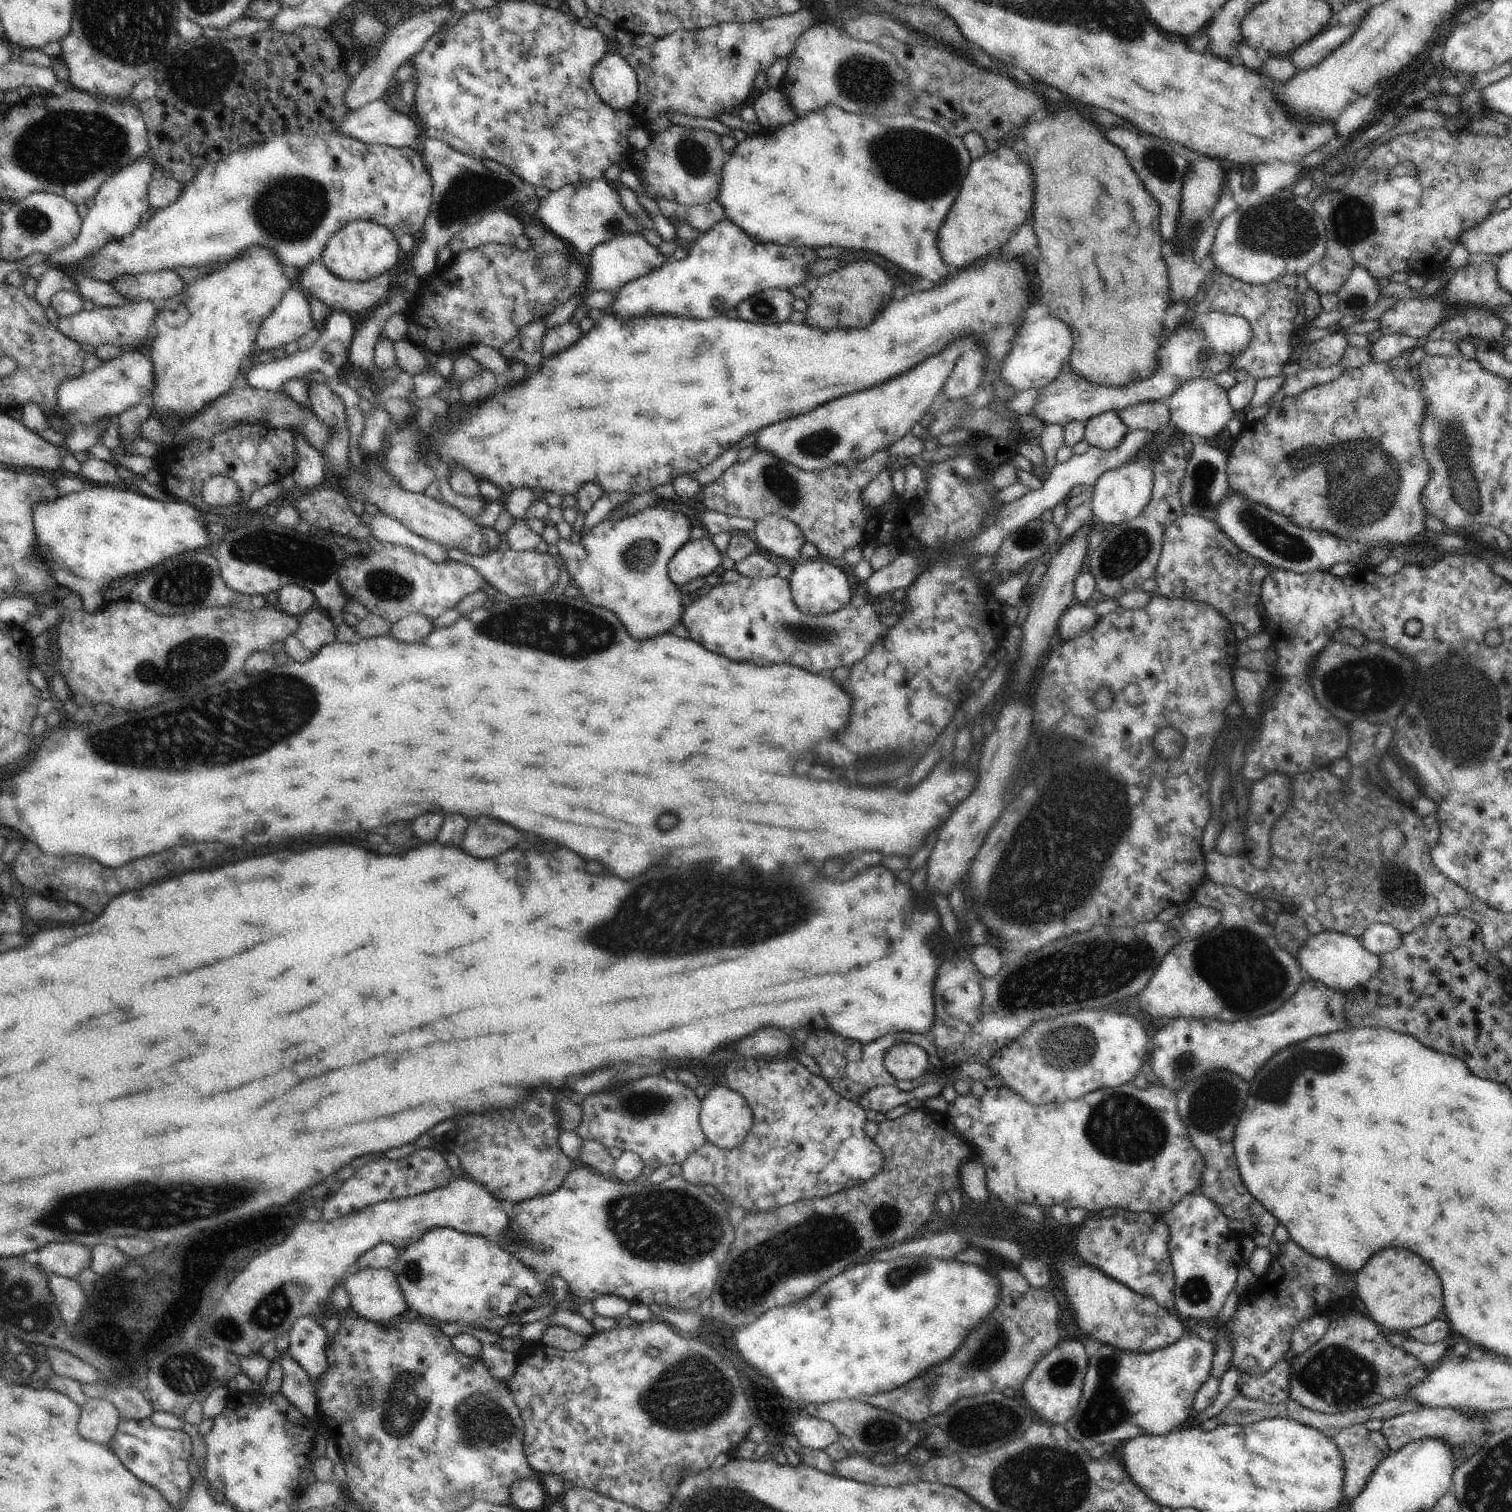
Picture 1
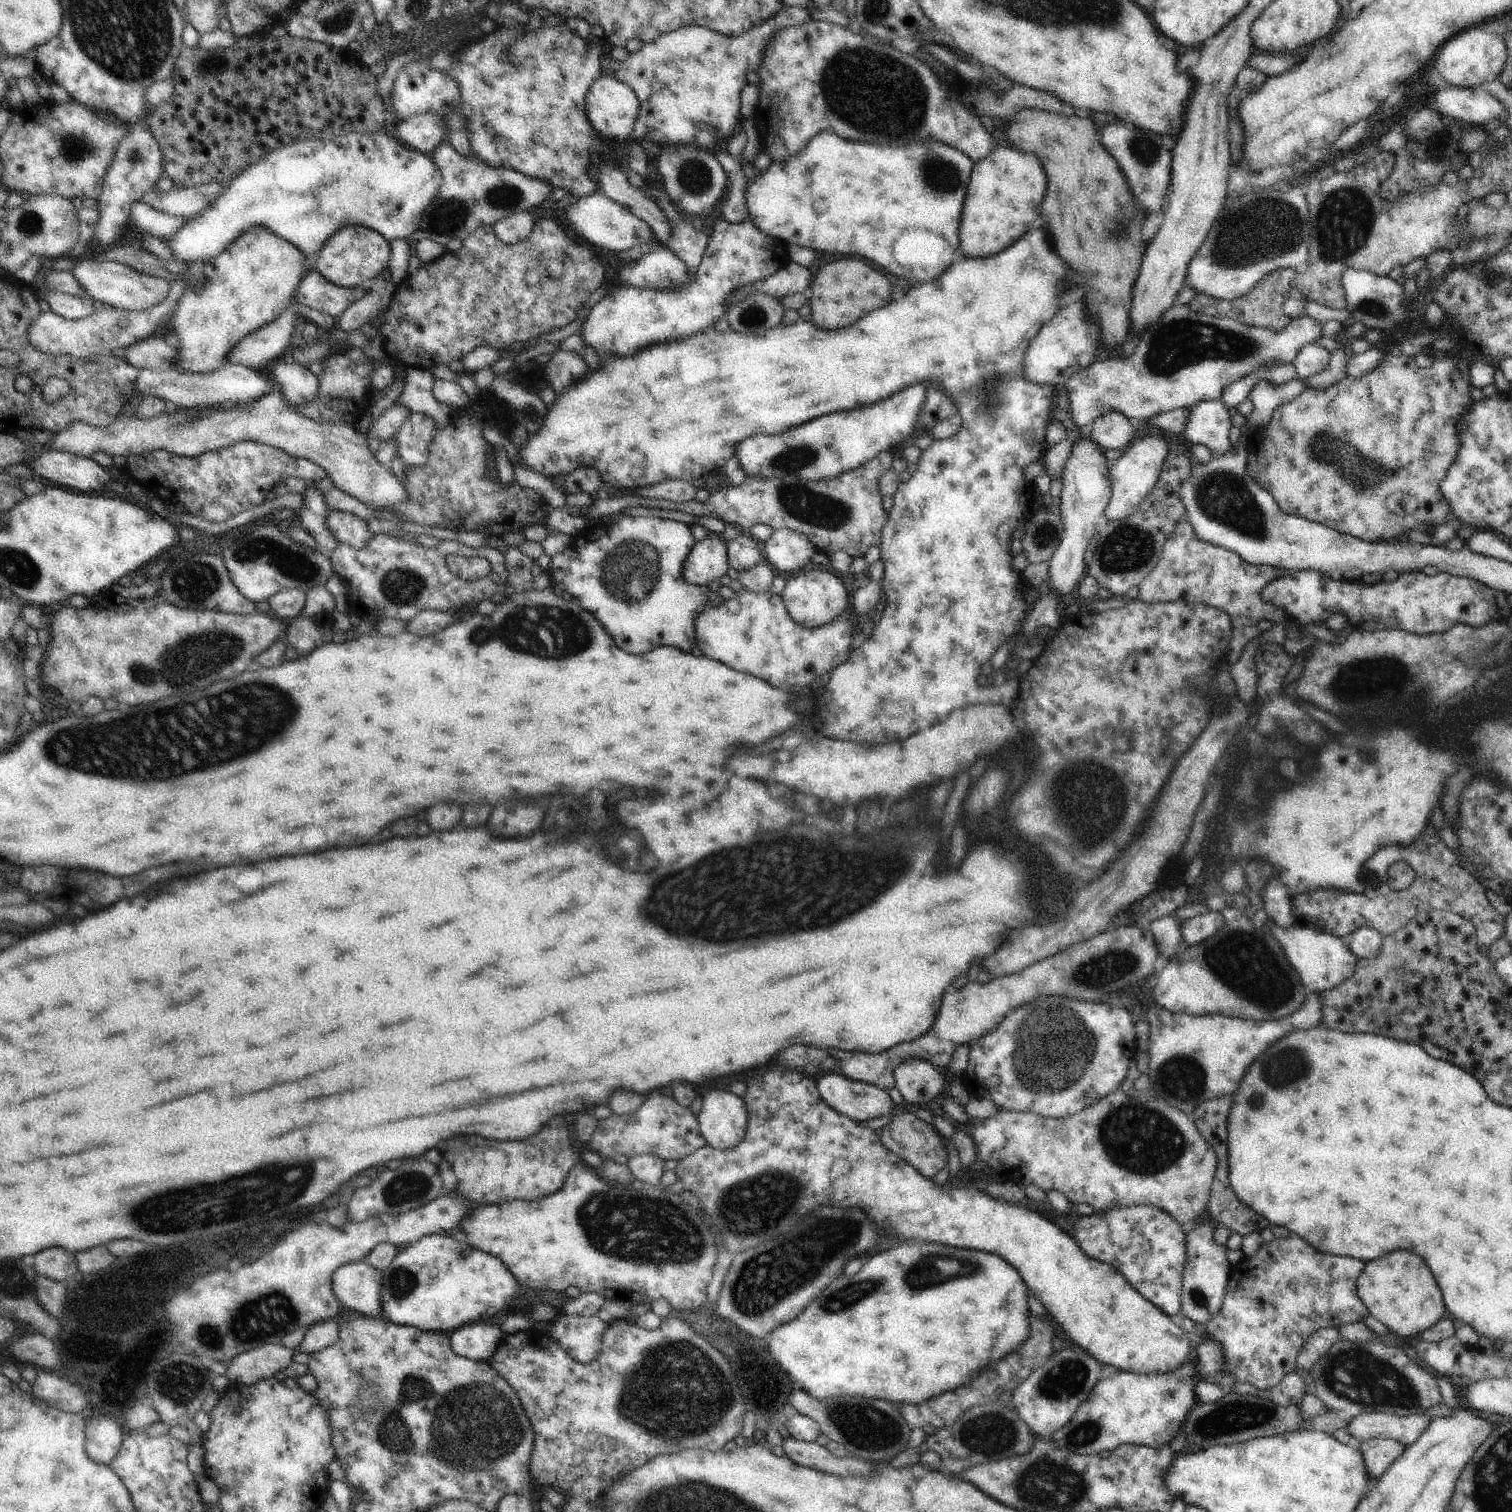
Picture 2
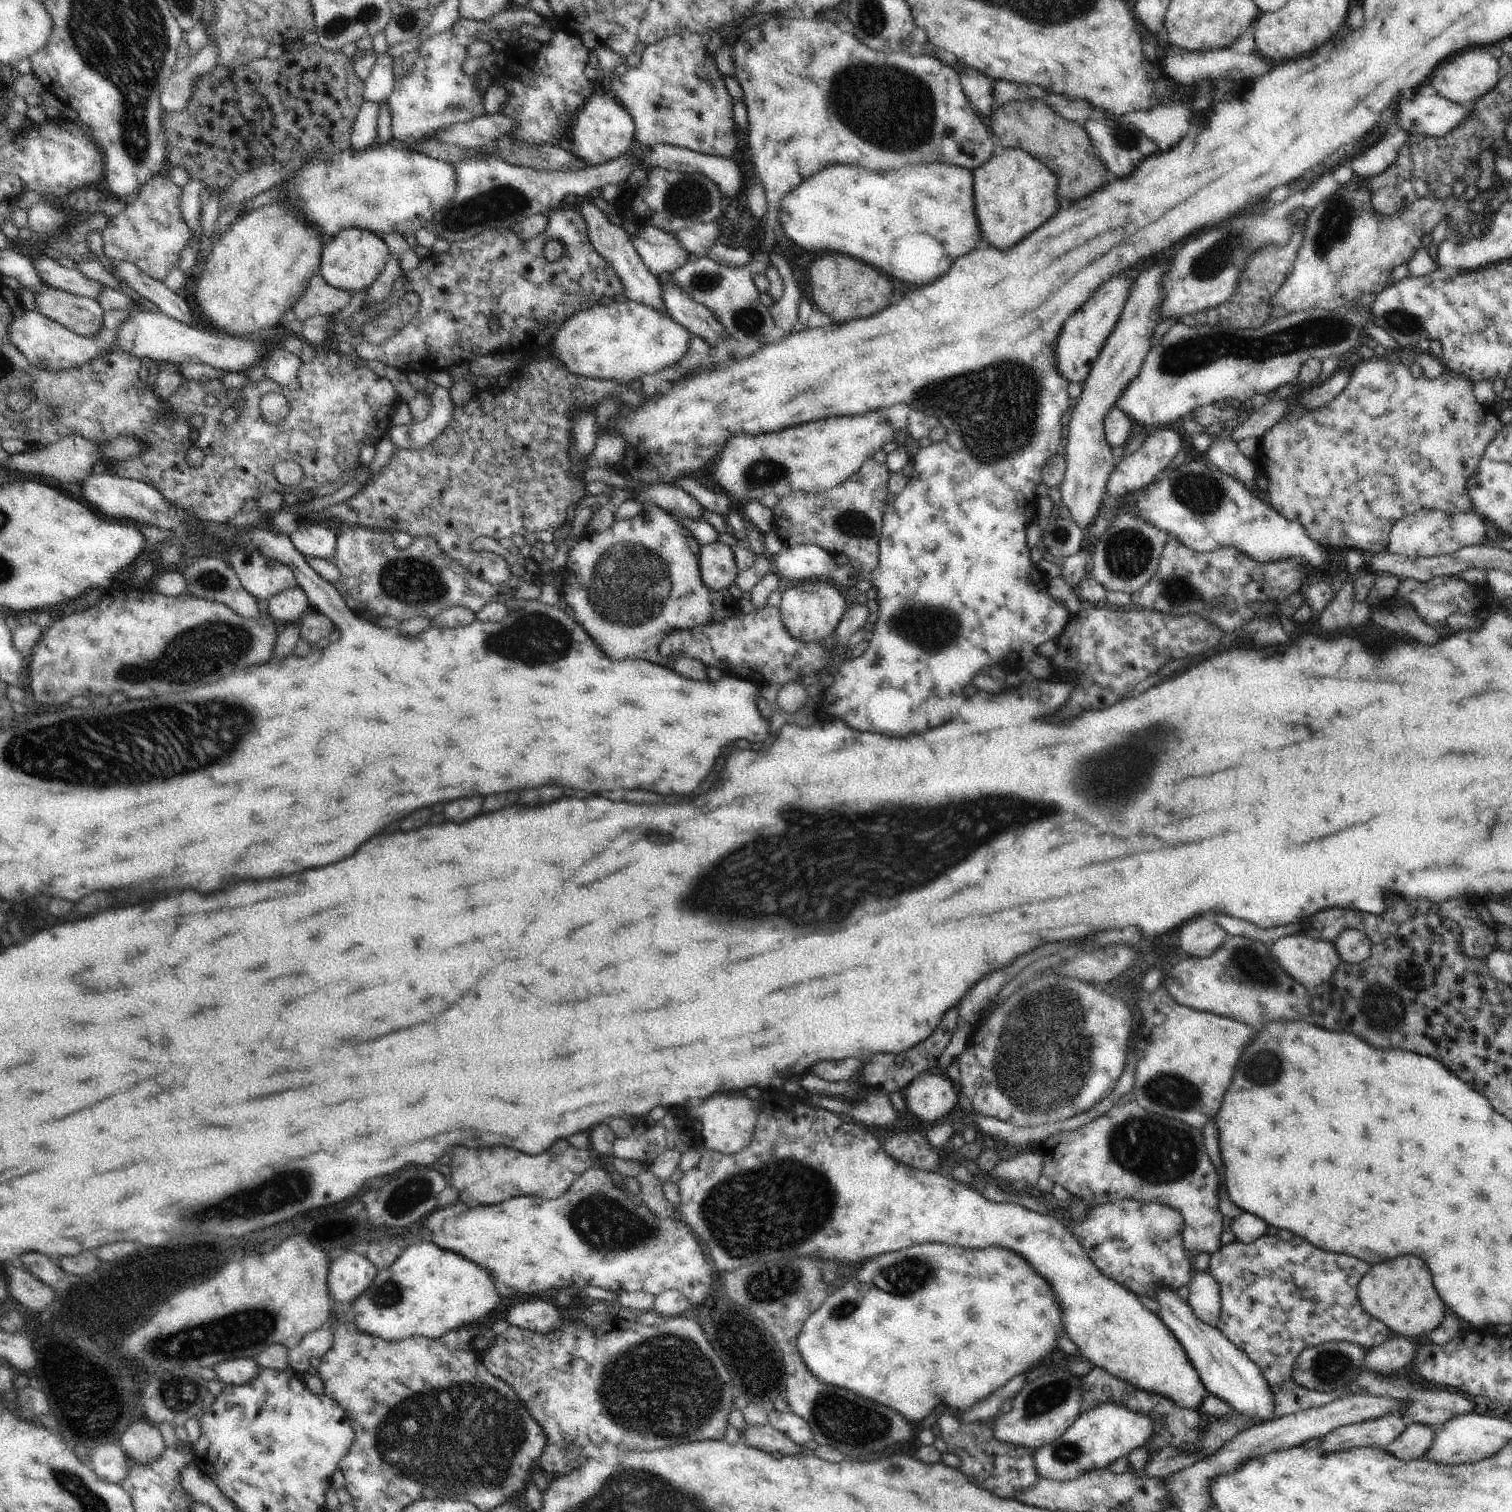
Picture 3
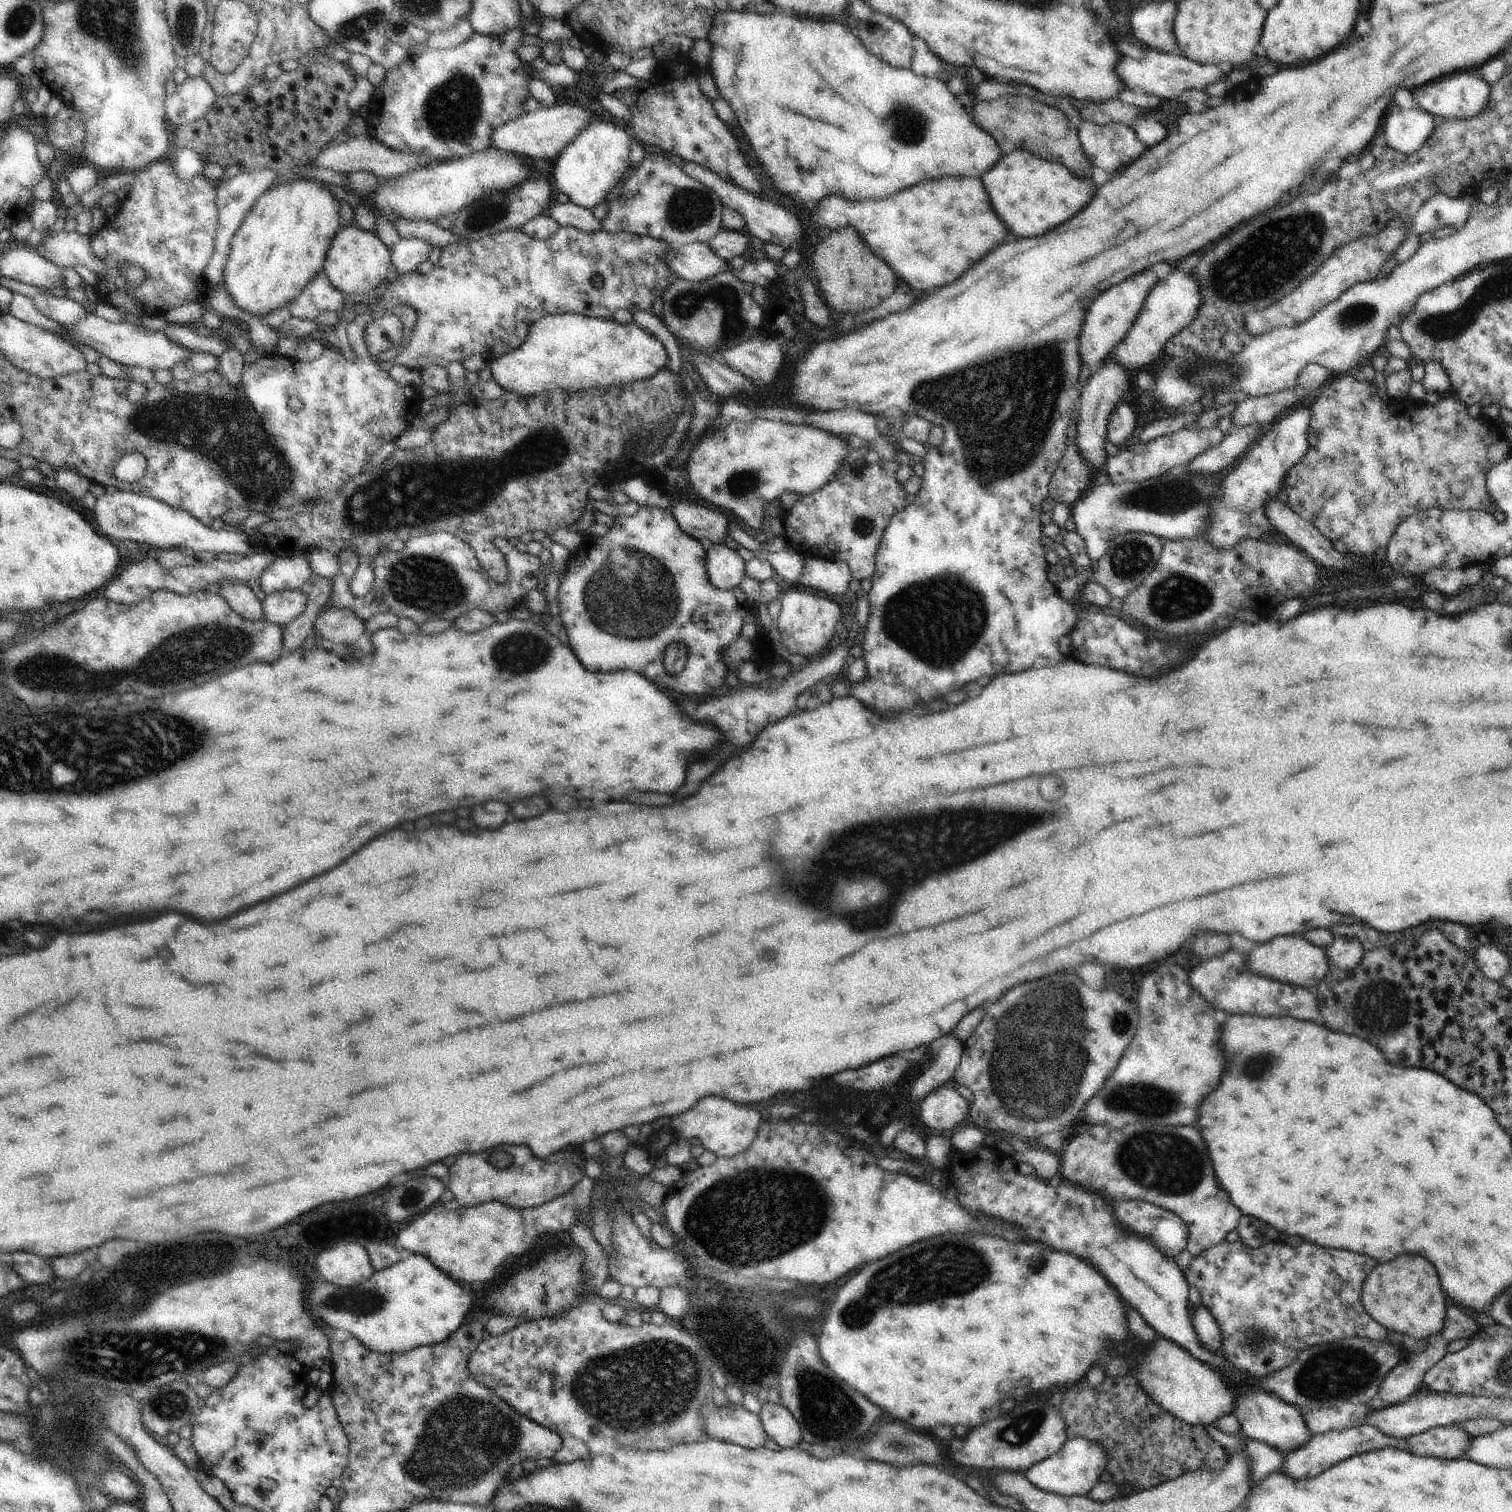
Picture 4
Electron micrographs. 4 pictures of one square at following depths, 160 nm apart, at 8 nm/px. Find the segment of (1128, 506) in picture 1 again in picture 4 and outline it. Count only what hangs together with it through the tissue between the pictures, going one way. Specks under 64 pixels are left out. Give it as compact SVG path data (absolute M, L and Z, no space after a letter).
M1216 426L1211 429L1180 429L1175 433L1152 439L1147 443L1137 442L1127 450L1119 452L1115 457L1109 457L1105 469L1105 477L1112 483L1139 483L1144 479L1161 477L1164 473L1176 467L1185 467L1198 455L1218 446L1224 437Z

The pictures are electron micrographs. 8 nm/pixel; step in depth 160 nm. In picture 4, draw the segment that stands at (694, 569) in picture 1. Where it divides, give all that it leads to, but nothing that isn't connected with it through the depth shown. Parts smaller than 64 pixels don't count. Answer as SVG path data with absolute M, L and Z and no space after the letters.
M726 544L714 545L707 551L706 570L710 582L723 591L739 586L746 576L746 563L737 550Z

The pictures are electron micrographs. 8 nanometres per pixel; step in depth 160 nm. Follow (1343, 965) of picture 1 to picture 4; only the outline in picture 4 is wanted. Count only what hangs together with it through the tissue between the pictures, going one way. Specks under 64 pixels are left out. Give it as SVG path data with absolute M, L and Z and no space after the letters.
M1282 936L1272 940L1270 944L1258 946L1248 964L1247 969L1259 977L1269 978L1281 983L1304 987L1313 990L1314 987L1328 974L1331 969L1327 954L1322 948L1316 948L1314 944L1306 942L1298 936Z

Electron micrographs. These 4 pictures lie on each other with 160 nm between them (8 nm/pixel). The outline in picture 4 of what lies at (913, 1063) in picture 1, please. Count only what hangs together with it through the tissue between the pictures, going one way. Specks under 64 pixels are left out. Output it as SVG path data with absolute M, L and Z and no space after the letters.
M954 1083L939 1086L922 1102L920 1116L926 1126L942 1130L944 1134L963 1128L969 1118L971 1104L956 1090Z

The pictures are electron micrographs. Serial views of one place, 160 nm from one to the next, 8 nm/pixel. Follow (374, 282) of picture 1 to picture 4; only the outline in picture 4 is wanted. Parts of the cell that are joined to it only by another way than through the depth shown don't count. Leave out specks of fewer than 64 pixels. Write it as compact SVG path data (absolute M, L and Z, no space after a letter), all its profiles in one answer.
M323 272L311 280L287 307L292 315L305 321L315 321L326 311L342 313L345 309L342 293Z

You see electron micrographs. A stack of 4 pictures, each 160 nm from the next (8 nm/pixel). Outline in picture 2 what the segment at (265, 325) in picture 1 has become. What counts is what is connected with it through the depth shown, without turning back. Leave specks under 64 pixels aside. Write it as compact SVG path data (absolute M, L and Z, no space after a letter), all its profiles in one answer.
M295 306L289 307L277 320L240 340L230 352L228 363L242 364L254 370L269 368L293 348L290 340L299 318Z

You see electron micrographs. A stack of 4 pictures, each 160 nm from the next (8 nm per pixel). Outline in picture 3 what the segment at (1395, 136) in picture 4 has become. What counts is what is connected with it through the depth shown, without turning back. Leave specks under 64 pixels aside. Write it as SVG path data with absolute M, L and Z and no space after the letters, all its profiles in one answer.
M1416 94L1412 102L1402 100L1398 126L1410 135L1440 138L1453 129L1470 111L1470 105L1454 104L1441 96Z

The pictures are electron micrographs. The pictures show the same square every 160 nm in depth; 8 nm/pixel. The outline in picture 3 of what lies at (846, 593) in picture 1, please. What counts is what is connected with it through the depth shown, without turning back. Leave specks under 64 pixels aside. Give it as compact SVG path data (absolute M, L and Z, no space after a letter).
M814 580L802 582L784 591L781 594L779 611L782 624L791 637L806 643L822 643L826 636L835 631L842 615L847 611L846 606L844 597L834 586L824 583L823 580Z

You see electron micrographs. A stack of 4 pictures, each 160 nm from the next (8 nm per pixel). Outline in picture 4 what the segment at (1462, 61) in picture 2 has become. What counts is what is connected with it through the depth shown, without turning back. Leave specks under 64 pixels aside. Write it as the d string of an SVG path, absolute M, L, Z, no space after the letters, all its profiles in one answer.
M1470 70L1454 74L1454 78L1447 76L1442 80L1424 84L1422 88L1414 90L1414 102L1418 108L1425 110L1438 121L1446 119L1469 119L1475 117L1488 104L1491 86L1482 80L1478 70Z

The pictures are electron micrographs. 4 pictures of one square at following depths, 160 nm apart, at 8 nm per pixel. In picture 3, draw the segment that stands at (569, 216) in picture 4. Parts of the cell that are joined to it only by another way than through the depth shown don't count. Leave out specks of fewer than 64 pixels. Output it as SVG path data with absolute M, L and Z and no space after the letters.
M583 199L573 208L585 218L589 239L594 248L599 250L600 254L616 269L617 275L623 282L625 296L630 301L652 307L654 310L668 315L666 303L662 298L663 288L659 278L648 270L635 249L631 236L624 231L624 228L614 225L591 200Z

